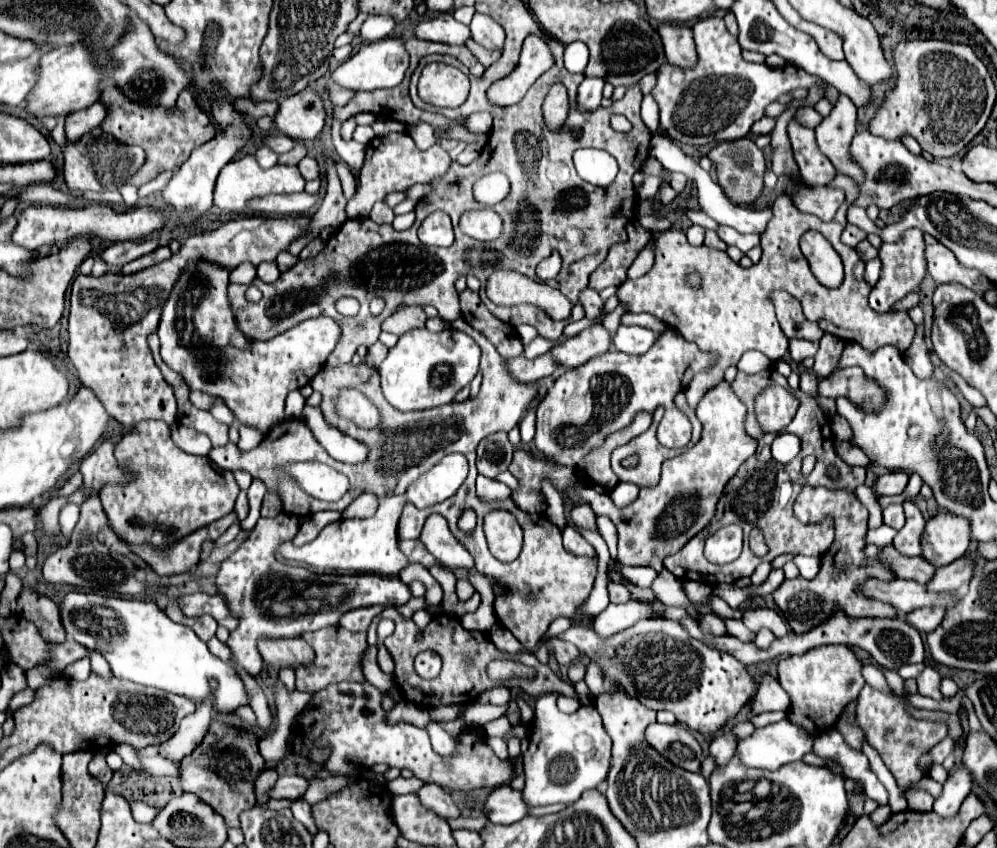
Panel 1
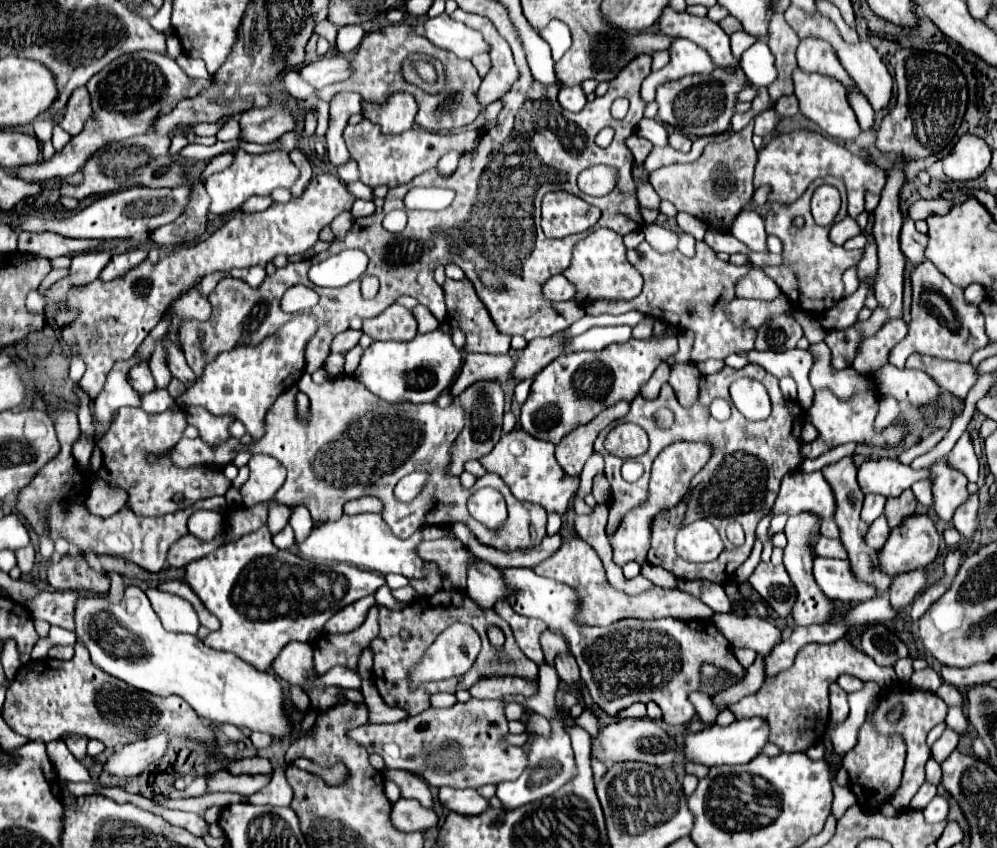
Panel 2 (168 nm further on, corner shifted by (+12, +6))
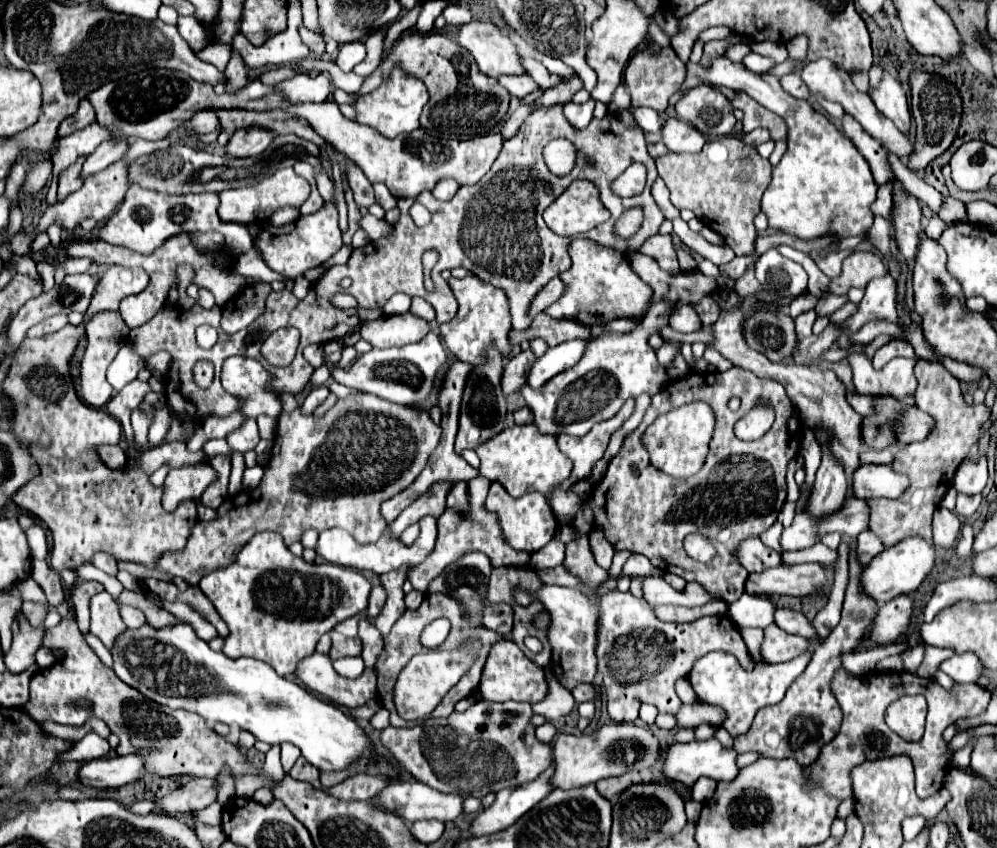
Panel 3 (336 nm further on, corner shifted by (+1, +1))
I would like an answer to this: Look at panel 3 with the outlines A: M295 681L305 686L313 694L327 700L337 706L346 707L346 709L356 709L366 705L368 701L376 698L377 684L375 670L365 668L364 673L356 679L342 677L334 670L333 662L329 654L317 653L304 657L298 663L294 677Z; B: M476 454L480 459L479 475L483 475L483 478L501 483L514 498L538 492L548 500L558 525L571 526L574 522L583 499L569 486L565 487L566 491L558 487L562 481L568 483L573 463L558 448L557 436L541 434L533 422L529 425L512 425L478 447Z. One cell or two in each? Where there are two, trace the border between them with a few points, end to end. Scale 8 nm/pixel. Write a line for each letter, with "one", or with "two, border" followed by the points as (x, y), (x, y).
A: one
B: one

